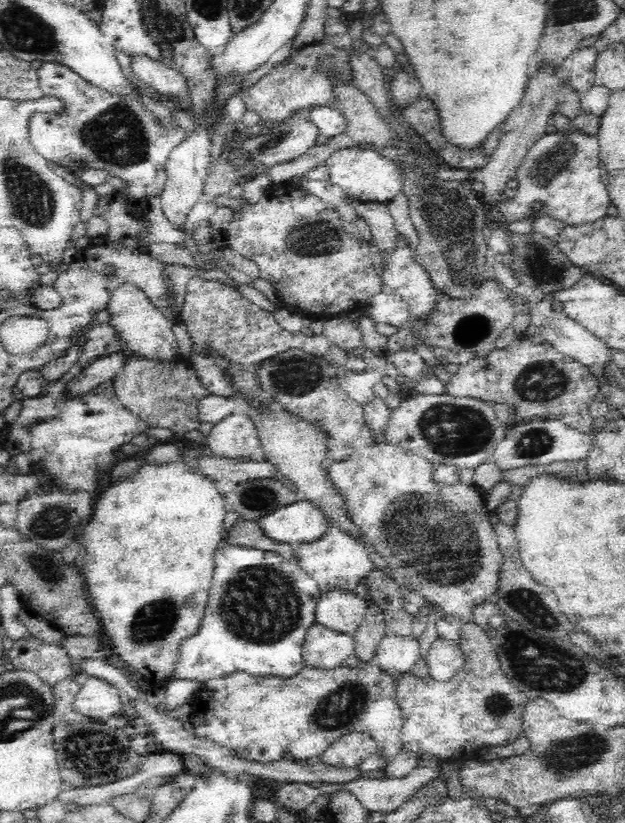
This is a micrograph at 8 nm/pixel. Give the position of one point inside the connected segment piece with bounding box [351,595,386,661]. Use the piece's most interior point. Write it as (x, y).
(372, 628)

